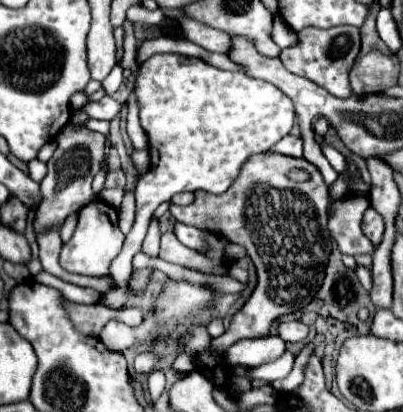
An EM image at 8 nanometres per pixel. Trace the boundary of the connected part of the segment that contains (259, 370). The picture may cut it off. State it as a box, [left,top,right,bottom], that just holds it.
[248,349,296,381]

